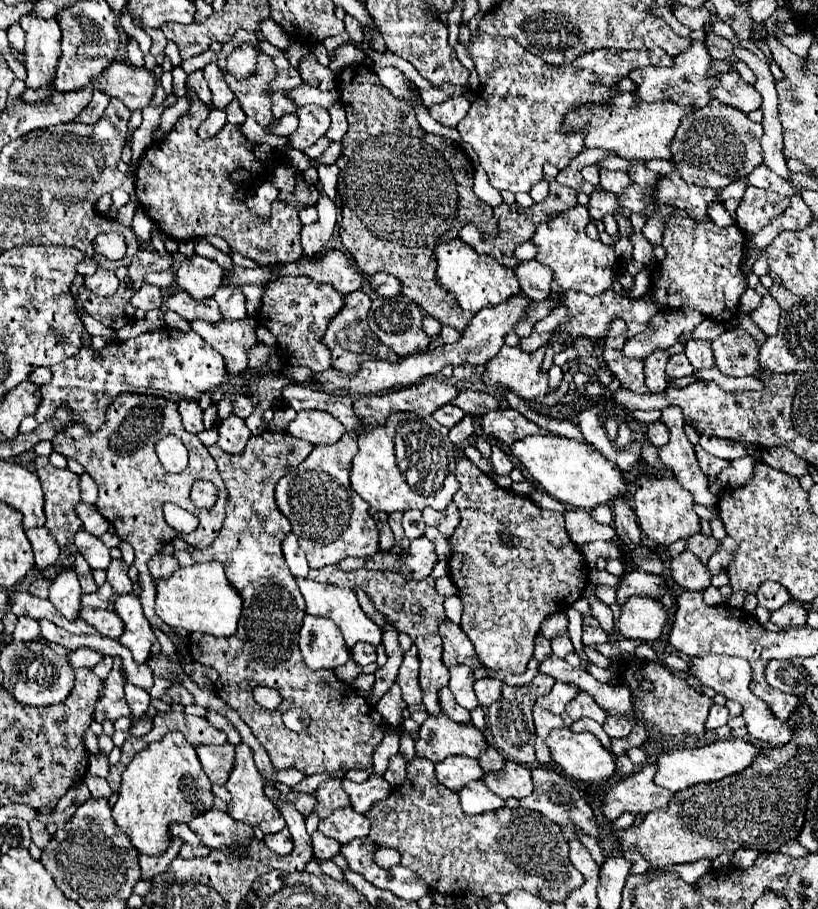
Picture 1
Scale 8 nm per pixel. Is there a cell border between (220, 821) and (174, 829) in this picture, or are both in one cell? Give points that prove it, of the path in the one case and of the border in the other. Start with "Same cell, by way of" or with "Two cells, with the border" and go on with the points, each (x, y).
Two cells, with the border (188, 823), (189, 828), (191, 828), (191, 830), (203, 841), (203, 844), (205, 844), (206, 847)

